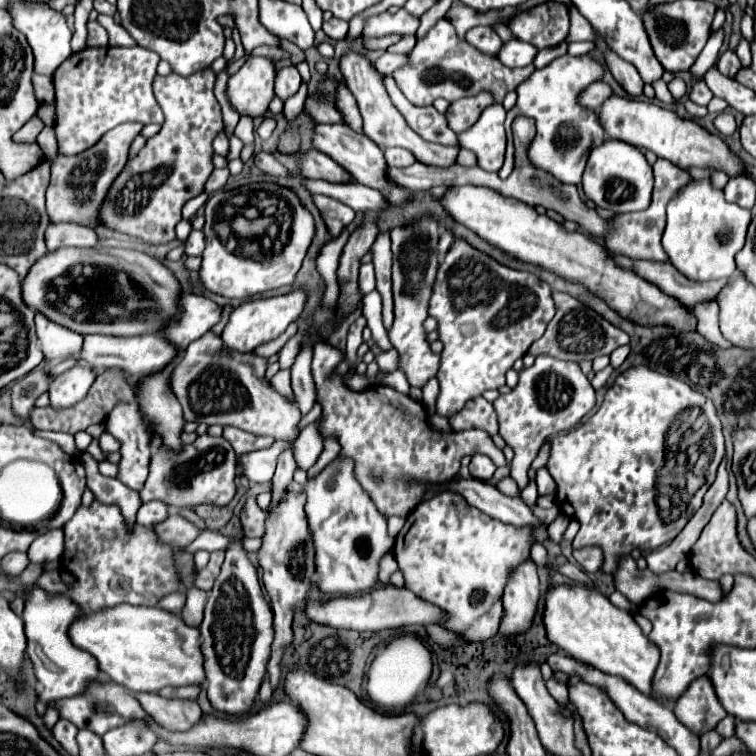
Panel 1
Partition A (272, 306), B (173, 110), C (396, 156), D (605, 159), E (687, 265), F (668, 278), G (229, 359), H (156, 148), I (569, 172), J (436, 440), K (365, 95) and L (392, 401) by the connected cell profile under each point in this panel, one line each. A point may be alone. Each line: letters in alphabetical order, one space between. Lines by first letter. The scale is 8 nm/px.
A
B H
C
D
E
F
G
I
J L
K

